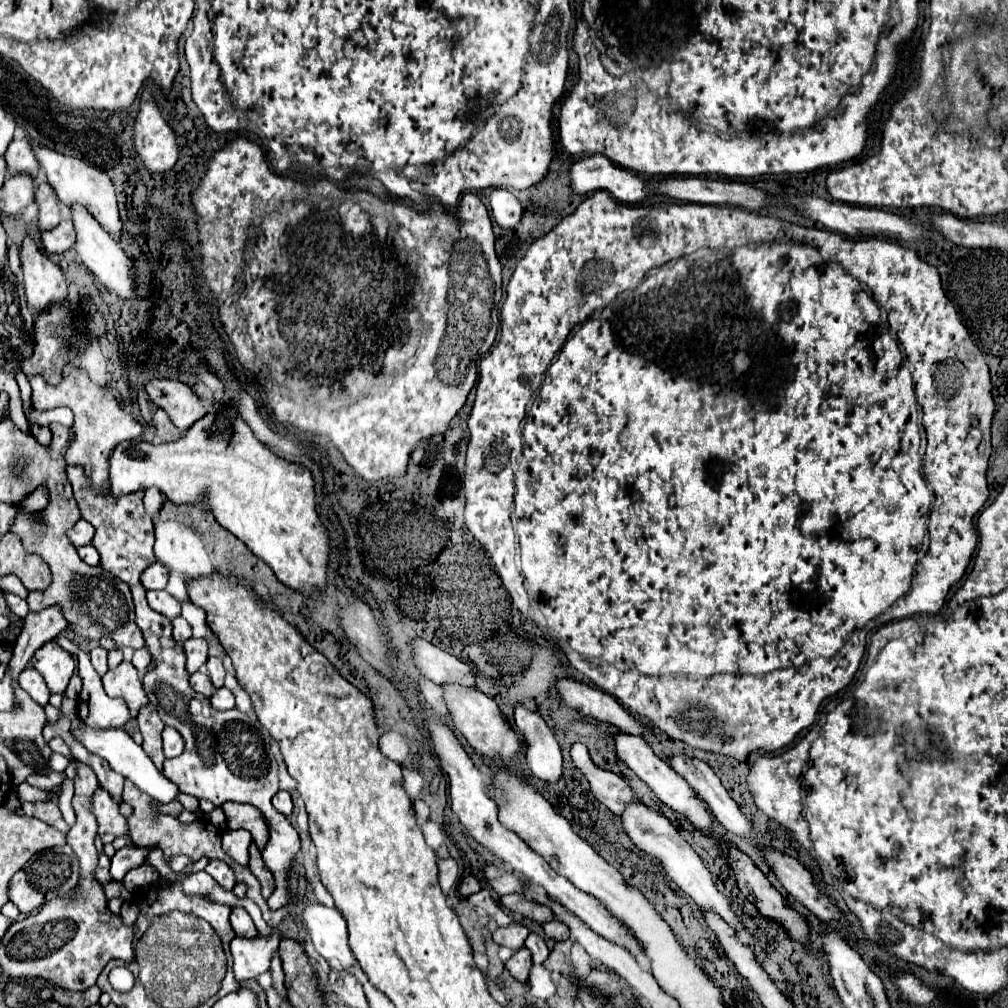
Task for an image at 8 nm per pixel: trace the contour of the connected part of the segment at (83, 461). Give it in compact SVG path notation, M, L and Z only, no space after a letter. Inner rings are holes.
M66 364L62 368L62 380L60 384L52 386L42 376L30 378L32 386L32 406L36 410L50 410L56 406L68 406L74 412L74 432L76 438L72 446L68 448L64 460L66 464L76 464L84 468L84 474L90 478L92 488L96 494L108 494L108 456L112 454L112 448L124 440L138 440L142 434L142 426L124 410L122 402L114 398L114 394L104 388L92 384L84 368L76 368L74 364Z

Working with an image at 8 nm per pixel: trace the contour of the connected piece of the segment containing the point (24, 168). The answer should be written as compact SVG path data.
M22 136L22 138L16 138L14 142L10 142L6 154L4 154L4 160L6 160L6 166L8 166L8 172L10 174L28 174L36 180L38 176L38 162L34 158L34 152L32 152L32 144Z

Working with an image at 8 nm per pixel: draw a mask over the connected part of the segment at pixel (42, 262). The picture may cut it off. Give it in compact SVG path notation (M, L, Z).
M30 236L24 238L20 258L28 306L36 314L44 312L44 308L50 308L52 304L66 302L68 284L62 270L40 252L40 248Z

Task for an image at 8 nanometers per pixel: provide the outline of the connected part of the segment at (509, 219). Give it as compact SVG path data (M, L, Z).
M494 188L490 194L490 210L498 226L514 228L520 222L522 206L516 196L504 188Z

